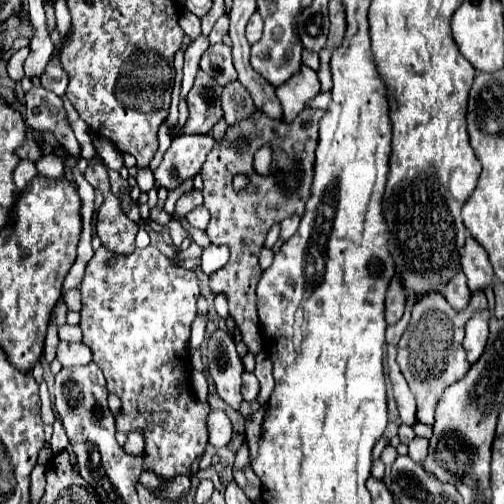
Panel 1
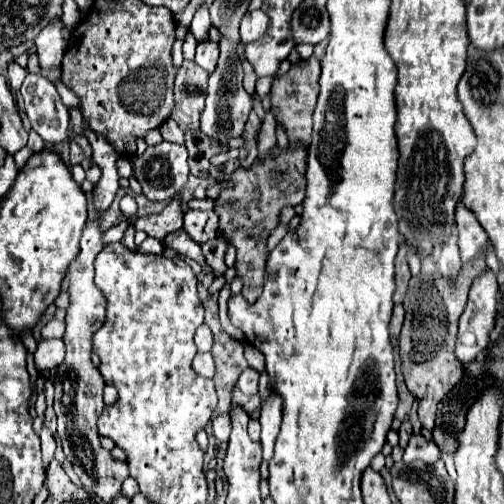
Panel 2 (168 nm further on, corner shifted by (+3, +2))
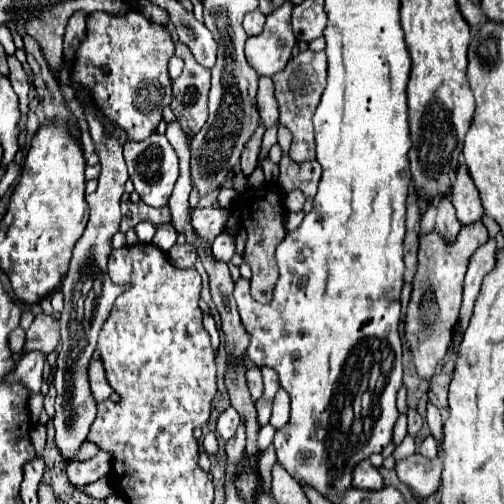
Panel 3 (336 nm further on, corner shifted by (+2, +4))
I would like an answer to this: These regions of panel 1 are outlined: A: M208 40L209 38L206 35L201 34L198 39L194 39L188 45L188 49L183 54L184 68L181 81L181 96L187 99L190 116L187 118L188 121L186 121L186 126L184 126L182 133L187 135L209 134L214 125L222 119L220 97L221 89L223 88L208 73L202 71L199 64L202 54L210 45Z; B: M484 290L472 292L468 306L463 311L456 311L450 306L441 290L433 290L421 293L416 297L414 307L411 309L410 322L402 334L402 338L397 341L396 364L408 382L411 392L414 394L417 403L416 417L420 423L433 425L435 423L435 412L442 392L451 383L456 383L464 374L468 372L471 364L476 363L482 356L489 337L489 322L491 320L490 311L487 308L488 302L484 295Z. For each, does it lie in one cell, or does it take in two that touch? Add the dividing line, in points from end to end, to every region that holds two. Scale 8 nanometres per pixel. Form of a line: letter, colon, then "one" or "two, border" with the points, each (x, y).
A: two, border (200, 70), (195, 74), (186, 98)
B: two, border (487, 308), (474, 312), (465, 322), (462, 348), (471, 363)

